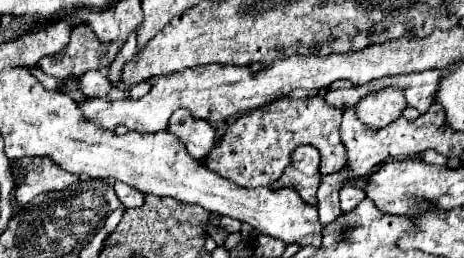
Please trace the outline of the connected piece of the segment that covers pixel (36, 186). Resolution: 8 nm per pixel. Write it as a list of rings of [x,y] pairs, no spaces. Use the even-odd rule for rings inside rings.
[[[20,158],[16,160],[16,166],[22,166],[24,170],[24,178],[16,184],[16,200],[22,206],[38,194],[60,192],[66,190],[66,186],[80,182],[80,176],[60,170],[56,162],[50,162],[50,158]]]

